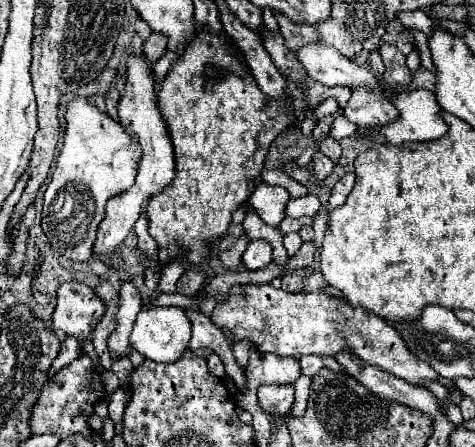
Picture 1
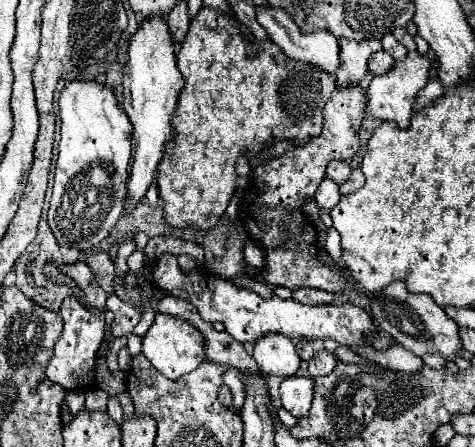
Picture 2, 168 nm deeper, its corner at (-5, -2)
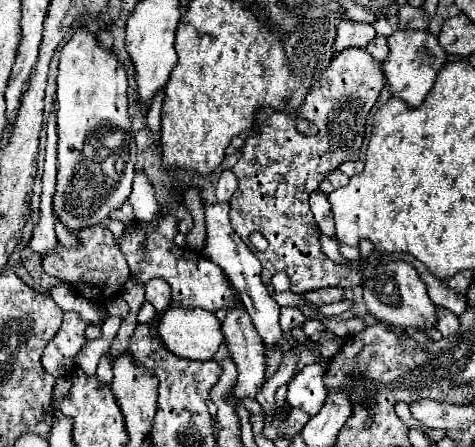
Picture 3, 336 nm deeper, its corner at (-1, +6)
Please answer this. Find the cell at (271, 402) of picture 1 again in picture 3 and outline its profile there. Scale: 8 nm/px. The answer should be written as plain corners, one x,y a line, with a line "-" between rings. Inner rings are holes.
308,364
288,382
286,402
290,408
300,408
308,416
314,416
320,412
328,396
322,380
324,370
326,368
322,364

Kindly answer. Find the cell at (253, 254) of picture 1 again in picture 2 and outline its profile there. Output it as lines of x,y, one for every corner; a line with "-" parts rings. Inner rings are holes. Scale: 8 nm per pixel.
248,240
248,244
244,247
244,258
250,266
261,269
265,264
265,252
252,240

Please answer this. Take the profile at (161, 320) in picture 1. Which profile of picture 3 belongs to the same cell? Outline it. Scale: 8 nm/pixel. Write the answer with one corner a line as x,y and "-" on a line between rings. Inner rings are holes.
168,308
160,312
158,322
152,326
160,342
168,352
186,360
212,360
218,346
222,344
222,332
218,318
202,308

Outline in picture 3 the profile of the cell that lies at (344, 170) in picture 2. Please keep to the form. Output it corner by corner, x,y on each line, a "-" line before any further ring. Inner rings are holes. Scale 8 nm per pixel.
338,168
334,170
334,172
328,172
326,174
326,180
322,180
322,184
320,184
320,190
322,192
332,192
332,190
336,190
336,188
340,188
340,186
346,186
348,184
348,178
346,178
346,174
342,174

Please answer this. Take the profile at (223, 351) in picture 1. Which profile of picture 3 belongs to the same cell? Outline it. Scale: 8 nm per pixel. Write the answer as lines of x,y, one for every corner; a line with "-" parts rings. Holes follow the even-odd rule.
154,278
146,284
146,300
158,310
166,310
172,304
172,292
170,284
166,284
162,278

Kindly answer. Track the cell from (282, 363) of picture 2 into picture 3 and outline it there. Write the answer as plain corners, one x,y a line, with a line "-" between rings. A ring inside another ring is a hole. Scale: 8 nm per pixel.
226,202
224,204
212,204
212,206
206,204
204,210
206,210
206,230
208,230
208,236
206,236
206,244
202,246
202,254
208,260
212,260
214,264
218,264
226,272
226,276
230,278
234,288
240,292
240,302
246,306
246,312
250,314
258,334
262,336
264,346
266,348
280,348
280,342
284,340
284,334
282,334
282,328
280,328
280,322
278,322
280,306
268,294
266,286
260,280
262,268
258,264
258,258
242,242
242,238
234,232
234,228
230,224
230,218
228,218
228,204

